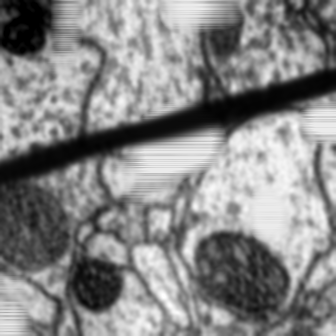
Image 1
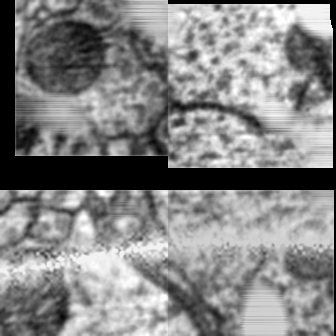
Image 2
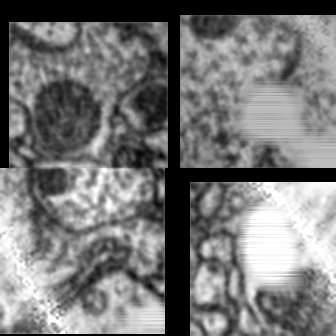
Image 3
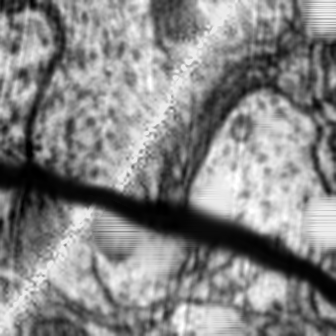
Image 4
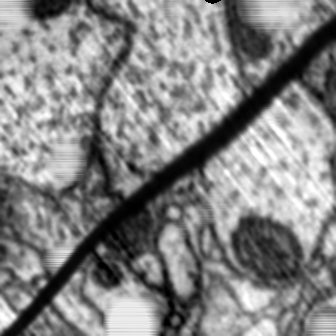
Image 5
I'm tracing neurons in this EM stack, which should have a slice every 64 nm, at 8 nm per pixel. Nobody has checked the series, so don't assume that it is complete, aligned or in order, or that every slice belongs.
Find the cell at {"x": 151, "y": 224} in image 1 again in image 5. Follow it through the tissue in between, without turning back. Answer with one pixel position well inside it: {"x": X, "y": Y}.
{"x": 173, "y": 244}

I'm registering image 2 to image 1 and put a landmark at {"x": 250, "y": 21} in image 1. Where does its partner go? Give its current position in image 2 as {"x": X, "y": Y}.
{"x": 321, "y": 293}

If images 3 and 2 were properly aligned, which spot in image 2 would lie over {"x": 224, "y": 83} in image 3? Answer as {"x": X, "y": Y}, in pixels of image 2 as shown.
{"x": 239, "y": 58}

